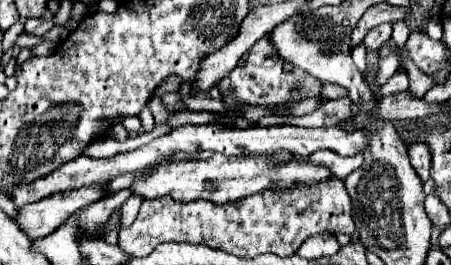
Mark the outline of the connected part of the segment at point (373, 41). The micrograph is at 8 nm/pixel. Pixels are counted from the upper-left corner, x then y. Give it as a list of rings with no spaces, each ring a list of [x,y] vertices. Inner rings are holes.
[[[381,23],[381,25],[373,27],[373,29],[365,35],[365,41],[363,41],[363,43],[365,43],[367,49],[377,51],[389,37],[391,37],[391,23]]]

